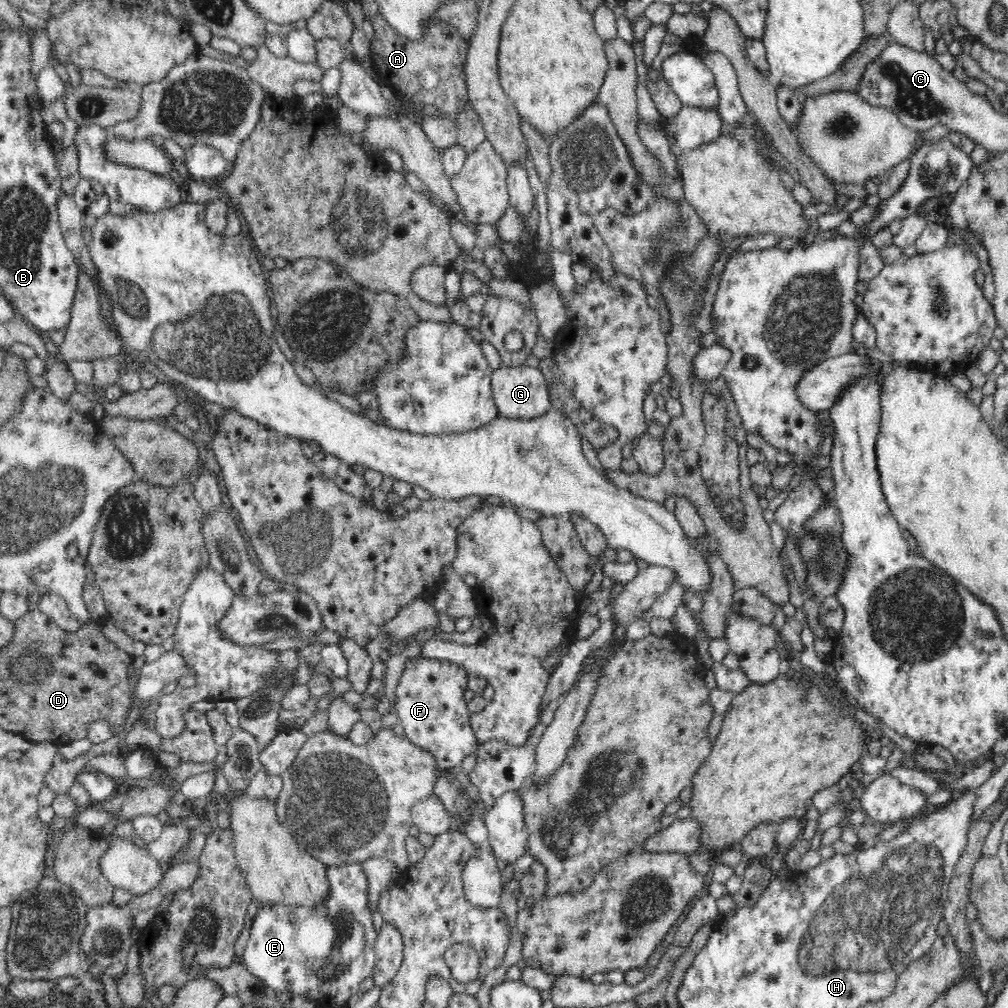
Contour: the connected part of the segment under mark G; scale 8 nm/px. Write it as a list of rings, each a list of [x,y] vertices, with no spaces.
[[[523,365],[512,369],[502,366],[499,370],[493,370],[491,379],[493,399],[501,417],[532,421],[552,408],[547,380],[538,367],[530,368]]]

